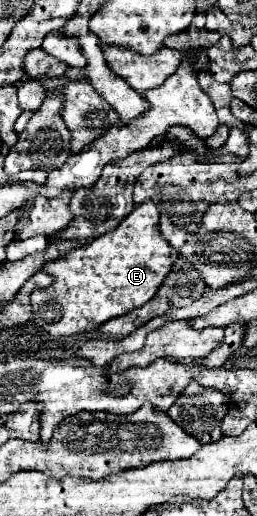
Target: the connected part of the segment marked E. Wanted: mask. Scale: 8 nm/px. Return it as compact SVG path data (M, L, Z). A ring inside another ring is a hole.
M153 201L137 205L113 231L93 239L85 247L67 253L65 259L45 265L55 283L31 293L33 321L53 337L69 337L101 327L113 317L143 307L163 285L173 269L175 251L159 233L159 211Z

